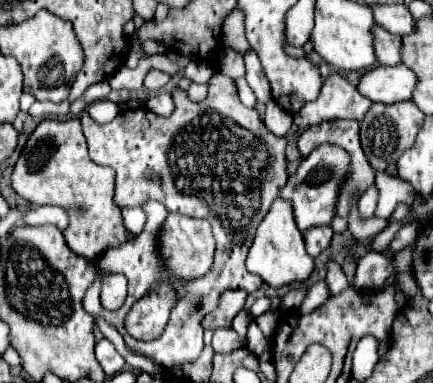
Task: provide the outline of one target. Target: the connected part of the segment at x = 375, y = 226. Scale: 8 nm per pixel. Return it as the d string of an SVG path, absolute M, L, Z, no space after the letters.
M352 207L352 211L350 211L350 231L352 231L352 235L356 235L356 239L364 239L368 235L374 235L374 233L382 231L384 227L386 227L386 221L376 219L376 217L360 219L360 213Z

